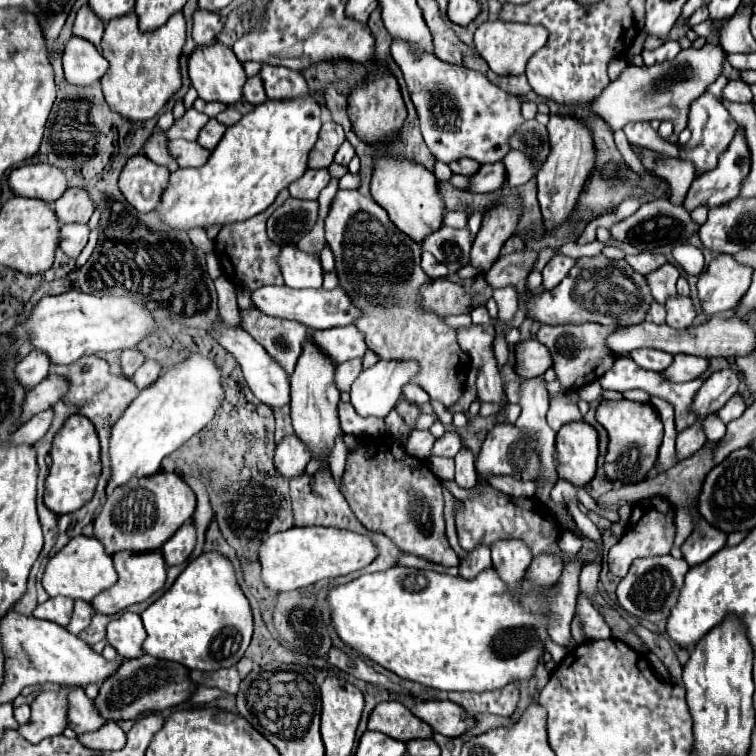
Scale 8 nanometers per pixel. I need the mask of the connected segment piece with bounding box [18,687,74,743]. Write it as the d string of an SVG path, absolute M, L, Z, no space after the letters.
M74 687L44 689L30 703L32 717L20 727L20 735L32 743L40 743L46 737L60 735L68 727L68 693Z

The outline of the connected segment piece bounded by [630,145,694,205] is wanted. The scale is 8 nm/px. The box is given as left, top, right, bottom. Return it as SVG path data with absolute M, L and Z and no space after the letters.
M630 145L632 151L640 157L640 161L644 159L644 165L654 171L658 177L666 179L672 185L672 203L680 203L682 197L688 193L690 183L694 181L694 165L690 165L688 161L678 161L672 157L662 157L660 153L652 151L652 149L644 149L638 145Z

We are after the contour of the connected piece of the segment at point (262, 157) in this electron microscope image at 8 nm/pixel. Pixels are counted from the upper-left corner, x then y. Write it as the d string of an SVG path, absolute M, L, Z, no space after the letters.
M312 95L292 97L284 101L268 99L262 105L256 105L250 113L246 113L236 125L228 127L224 137L216 146L206 165L196 168L180 168L170 175L170 187L162 195L158 205L158 213L166 225L188 231L190 227L208 227L214 223L226 225L232 221L246 221L258 213L262 213L276 195L288 187L292 181L300 179L308 169L308 153L312 151L318 131L320 131L320 113L322 107L316 103Z

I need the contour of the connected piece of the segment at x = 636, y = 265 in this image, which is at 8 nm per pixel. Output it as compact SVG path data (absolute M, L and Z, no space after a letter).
M640 253L634 257L624 257L624 261L636 271L636 273L648 273L652 269L658 269L660 265L668 263L668 259L664 255L654 255L654 253Z

